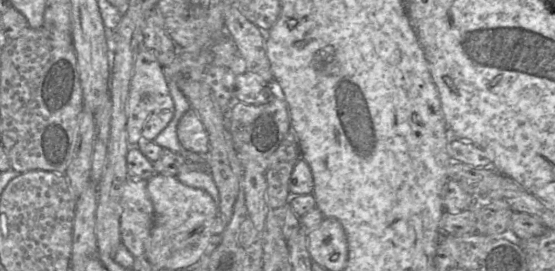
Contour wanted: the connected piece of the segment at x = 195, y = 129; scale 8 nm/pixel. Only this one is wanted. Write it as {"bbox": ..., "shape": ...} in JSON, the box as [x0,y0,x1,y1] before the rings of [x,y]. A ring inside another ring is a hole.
{"bbox":[177,110,210,154],"shape":[[[195,110],[184,113],[177,126],[177,137],[188,151],[206,154],[210,149],[208,133]]]}

